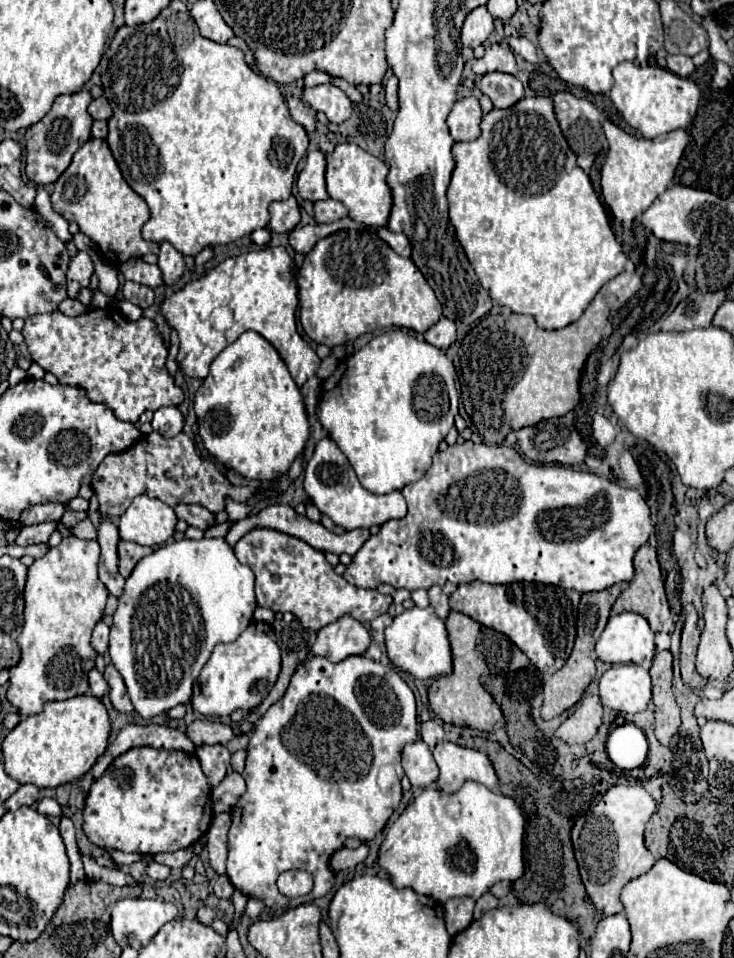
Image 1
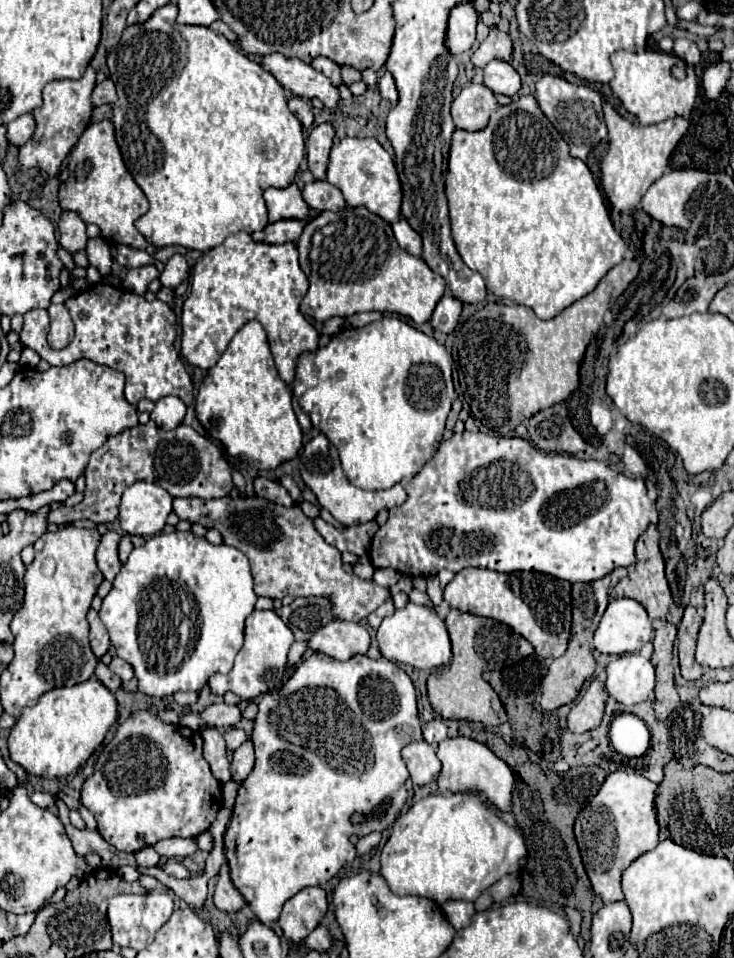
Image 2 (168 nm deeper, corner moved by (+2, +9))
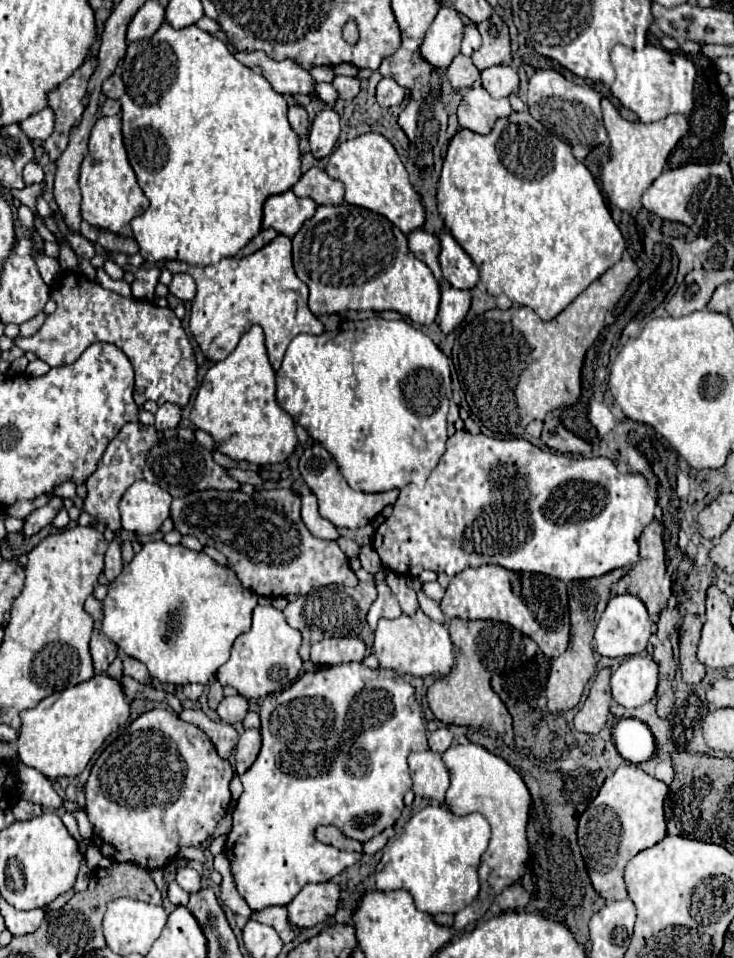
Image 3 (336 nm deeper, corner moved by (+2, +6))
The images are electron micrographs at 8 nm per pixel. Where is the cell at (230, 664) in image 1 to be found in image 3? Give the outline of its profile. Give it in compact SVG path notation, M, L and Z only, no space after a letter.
M256 605L252 611L252 625L250 631L242 633L230 651L230 659L218 669L216 679L222 685L232 685L238 689L238 693L246 699L260 699L274 691L286 689L294 679L298 679L302 671L302 659L300 659L300 641L302 635L298 629L290 627L284 619L284 613L270 607Z

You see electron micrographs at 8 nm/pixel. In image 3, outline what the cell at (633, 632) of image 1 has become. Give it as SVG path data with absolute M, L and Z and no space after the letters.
M624 593L624 595L616 595L608 601L608 607L598 621L594 641L596 641L596 651L600 655L624 657L624 655L642 653L648 645L650 635L652 635L652 621L648 617L648 611L646 611L644 603L638 597L634 597L630 593Z

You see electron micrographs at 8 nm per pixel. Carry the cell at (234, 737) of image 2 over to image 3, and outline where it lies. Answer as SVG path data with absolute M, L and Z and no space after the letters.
M184 709L184 711L180 713L180 717L182 717L184 721L188 721L188 723L198 725L198 727L212 739L212 743L214 743L216 749L220 751L220 757L224 757L224 759L230 757L230 751L236 747L236 743L238 743L238 739L240 739L238 731L236 731L232 725L210 719L202 709Z

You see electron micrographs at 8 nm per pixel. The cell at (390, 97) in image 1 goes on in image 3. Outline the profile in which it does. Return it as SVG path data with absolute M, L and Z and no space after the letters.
M382 79L376 87L376 101L380 107L396 107L404 101L406 89L400 87L394 79Z

